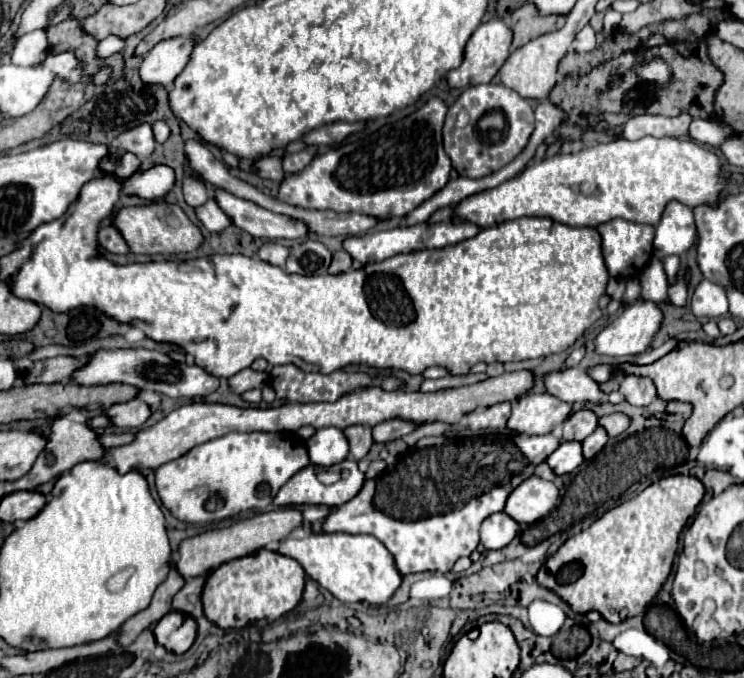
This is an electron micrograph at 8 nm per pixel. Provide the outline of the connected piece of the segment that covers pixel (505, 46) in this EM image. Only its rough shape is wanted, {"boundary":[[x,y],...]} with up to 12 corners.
{"boundary":[[491,18],[467,42],[451,88],[489,84],[509,58],[513,30]]}

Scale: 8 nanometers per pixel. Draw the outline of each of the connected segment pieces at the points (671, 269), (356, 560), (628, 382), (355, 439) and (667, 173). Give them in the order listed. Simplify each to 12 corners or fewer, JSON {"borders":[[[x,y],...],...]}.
{"borders":[[[667,256],[663,260],[669,284],[675,282],[679,256]],[[367,534],[287,538],[281,554],[341,602],[387,604],[403,582]],[[623,376],[619,392],[633,406],[657,398],[651,378]],[[349,426],[351,458],[361,460],[373,444],[369,426]],[[585,132],[455,206],[479,228],[521,216],[657,226],[715,204],[717,154],[693,140]]]}

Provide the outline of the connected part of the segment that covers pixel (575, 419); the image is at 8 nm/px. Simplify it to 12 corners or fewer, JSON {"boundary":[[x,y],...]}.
{"boundary":[[591,410],[563,422],[563,438],[583,442],[597,428]]}

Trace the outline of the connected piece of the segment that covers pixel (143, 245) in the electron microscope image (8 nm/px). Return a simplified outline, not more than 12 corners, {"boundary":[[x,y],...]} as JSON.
{"boundary":[[177,204],[121,208],[113,226],[135,254],[191,252],[199,228]]}

